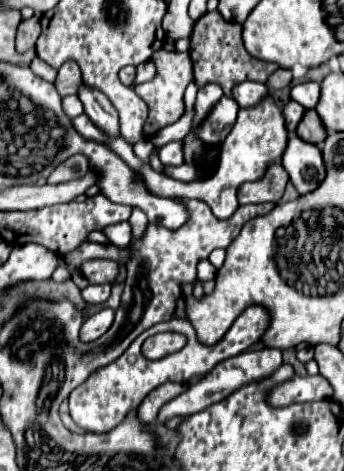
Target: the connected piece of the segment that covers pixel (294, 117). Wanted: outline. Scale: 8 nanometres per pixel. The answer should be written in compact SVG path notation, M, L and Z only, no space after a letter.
M290 100L290 102L284 106L284 120L286 120L286 130L288 130L288 134L296 134L296 126L298 126L298 122L302 120L302 116L304 116L304 108L302 108L298 102Z

